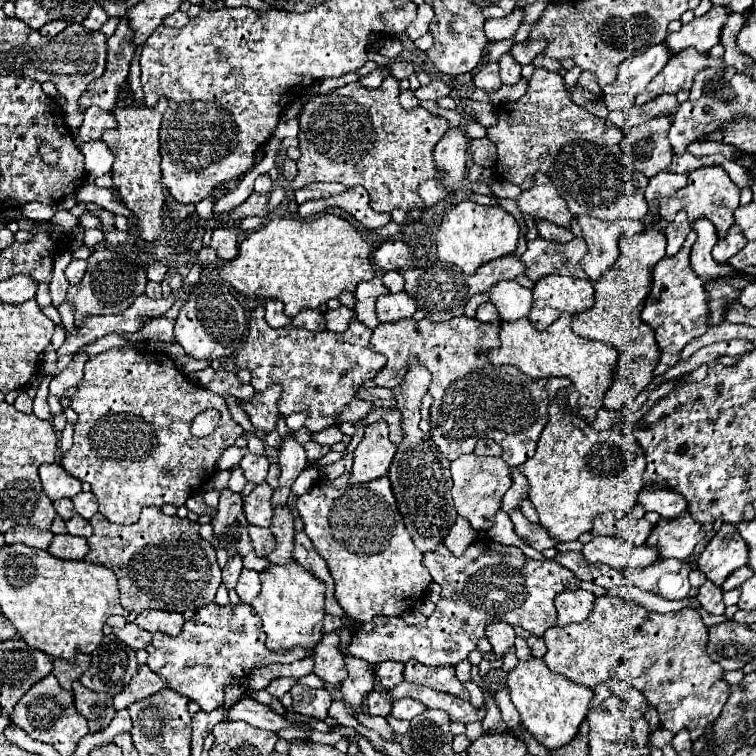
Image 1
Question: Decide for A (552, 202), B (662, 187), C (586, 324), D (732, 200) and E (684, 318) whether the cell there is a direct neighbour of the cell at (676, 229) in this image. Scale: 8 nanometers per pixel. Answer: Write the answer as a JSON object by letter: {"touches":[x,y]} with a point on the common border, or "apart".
{"A":"apart","B":"apart","C":{"touches":[666,242]},"D":{"touches":[686,215]},"E":{"touches":[681,246]}}

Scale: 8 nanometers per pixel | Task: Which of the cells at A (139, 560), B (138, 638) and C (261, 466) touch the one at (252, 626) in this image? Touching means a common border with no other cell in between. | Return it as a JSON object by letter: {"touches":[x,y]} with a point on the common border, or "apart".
{"A":{"touches":[204,606]},"B":{"touches":[149,641]},"C":"apart"}

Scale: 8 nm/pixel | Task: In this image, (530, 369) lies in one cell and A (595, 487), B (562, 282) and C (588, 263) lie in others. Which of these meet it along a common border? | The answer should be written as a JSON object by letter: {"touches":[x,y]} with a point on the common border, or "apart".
{"A":{"touches":[584,419]},"B":{"touches":[550,324]},"C":"apart"}

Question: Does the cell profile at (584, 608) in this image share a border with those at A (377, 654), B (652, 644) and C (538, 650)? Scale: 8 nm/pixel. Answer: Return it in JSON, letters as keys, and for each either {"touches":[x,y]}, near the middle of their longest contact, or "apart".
{"A":{"touches":[555,605]},"B":{"touches":[578,622]},"C":"apart"}

